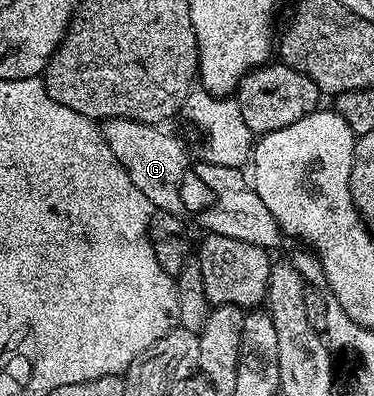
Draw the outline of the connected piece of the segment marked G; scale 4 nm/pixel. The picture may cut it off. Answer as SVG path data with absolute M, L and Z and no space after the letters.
M113 117L104 122L105 141L111 147L115 159L131 175L131 183L147 195L154 210L180 214L181 180L189 169L189 157L177 137L172 137L161 125L148 125L131 119Z

